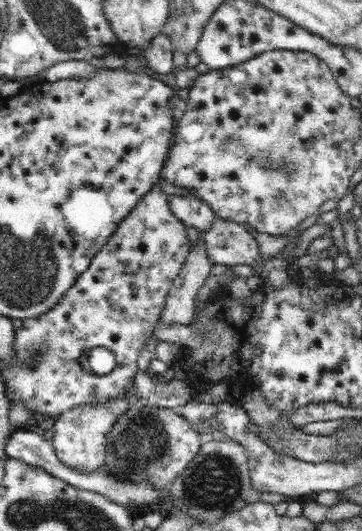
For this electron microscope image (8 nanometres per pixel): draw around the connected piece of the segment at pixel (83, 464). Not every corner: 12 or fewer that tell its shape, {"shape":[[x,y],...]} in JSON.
{"shape":[[137,394],[78,404],[58,414],[58,459],[94,473],[106,464],[106,436]]}

